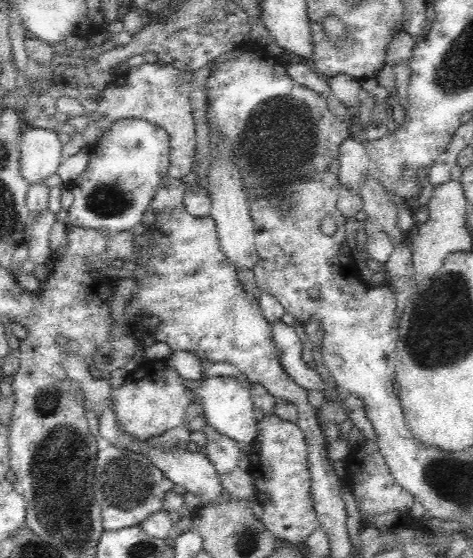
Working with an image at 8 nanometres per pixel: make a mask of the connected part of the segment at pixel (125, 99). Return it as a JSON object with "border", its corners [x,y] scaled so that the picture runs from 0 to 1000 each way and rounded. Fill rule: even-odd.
{"border":[[[347,111],[302,113],[275,120],[264,131],[245,133],[209,165],[207,195],[186,203],[211,233],[224,235],[249,215],[300,213],[328,222],[357,244],[359,294],[353,314],[391,323],[410,310],[414,272],[414,222],[393,158],[378,147],[385,125]]]}

